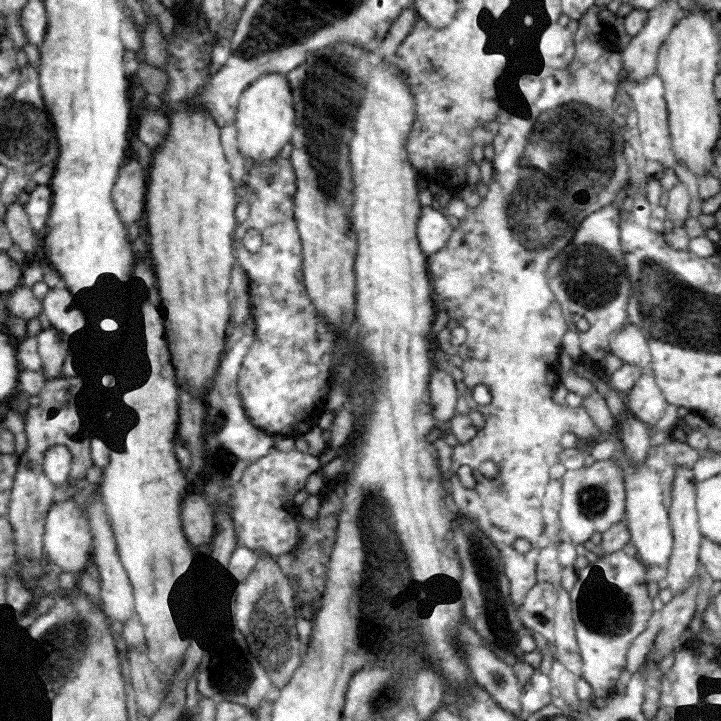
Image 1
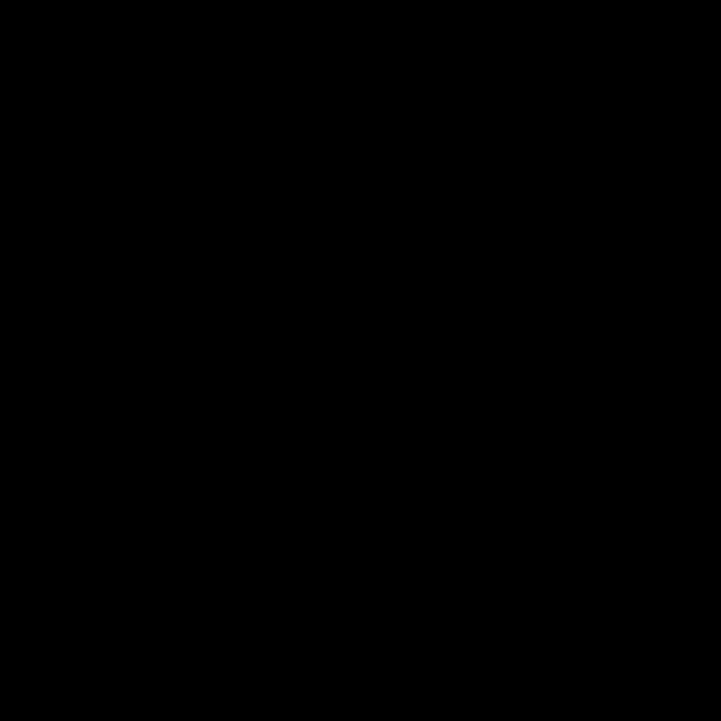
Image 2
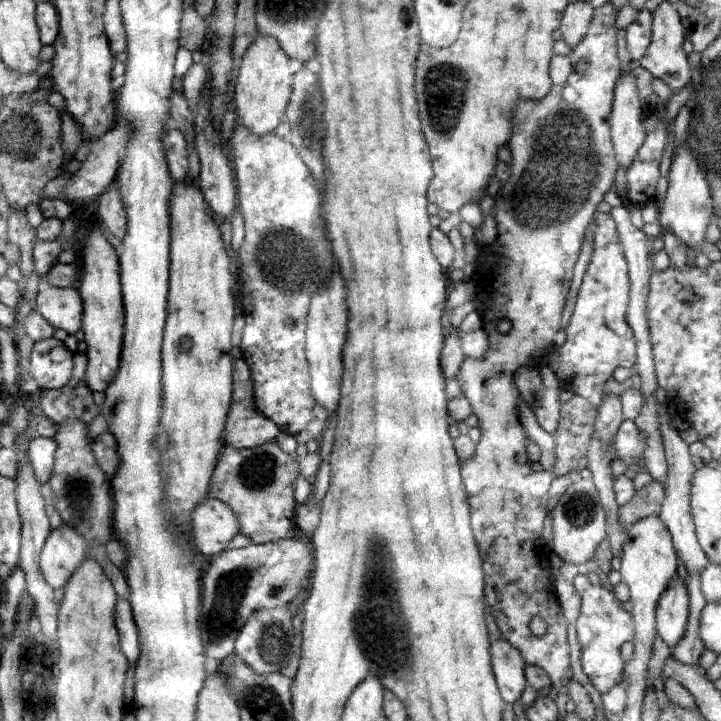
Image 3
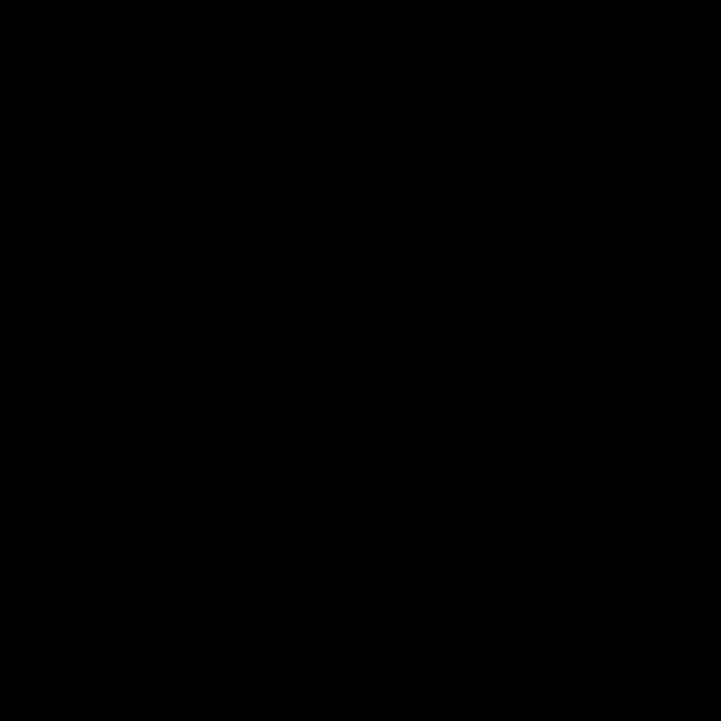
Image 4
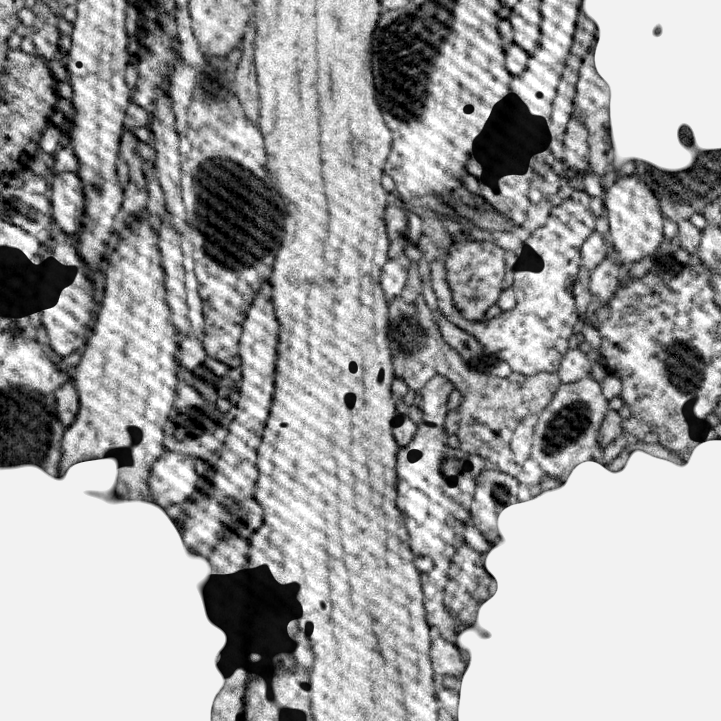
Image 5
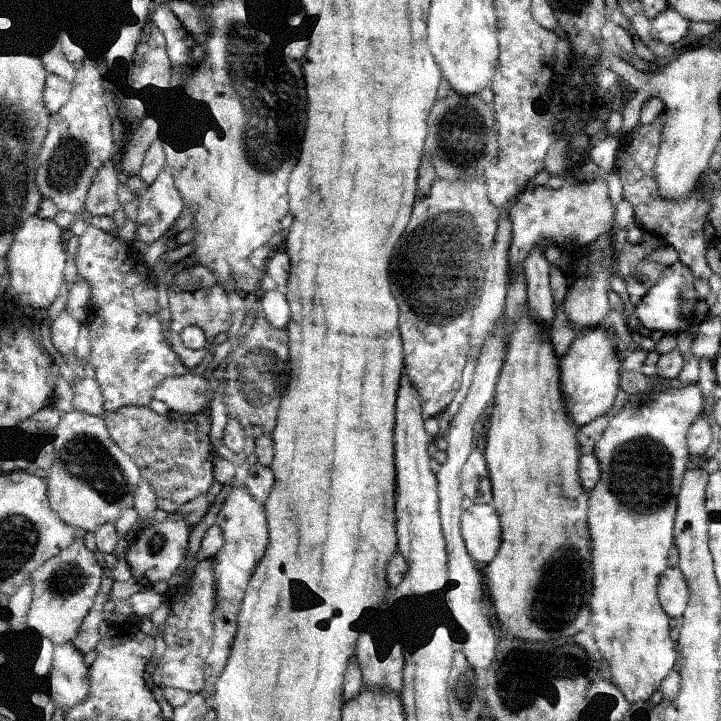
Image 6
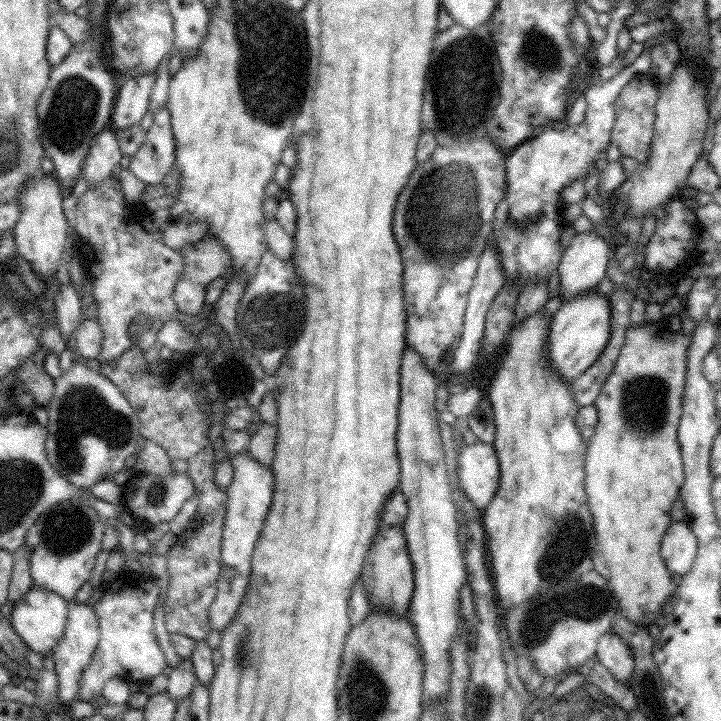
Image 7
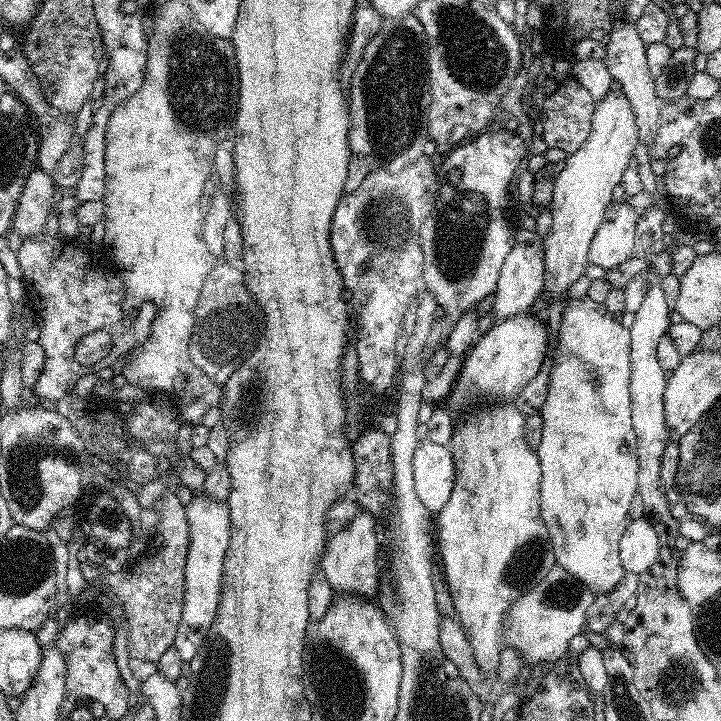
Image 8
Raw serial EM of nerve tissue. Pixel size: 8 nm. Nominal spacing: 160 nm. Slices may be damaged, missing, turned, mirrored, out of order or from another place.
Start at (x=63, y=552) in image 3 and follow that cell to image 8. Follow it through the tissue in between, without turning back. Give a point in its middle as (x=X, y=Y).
(x=637, y=547)

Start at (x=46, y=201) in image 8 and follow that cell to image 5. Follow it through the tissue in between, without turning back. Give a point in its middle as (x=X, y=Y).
(x=575, y=157)

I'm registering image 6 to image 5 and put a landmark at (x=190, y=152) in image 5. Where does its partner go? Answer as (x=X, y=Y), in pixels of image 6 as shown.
(x=483, y=205)

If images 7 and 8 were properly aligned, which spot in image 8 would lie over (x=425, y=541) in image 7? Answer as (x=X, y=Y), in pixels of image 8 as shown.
(x=383, y=547)

